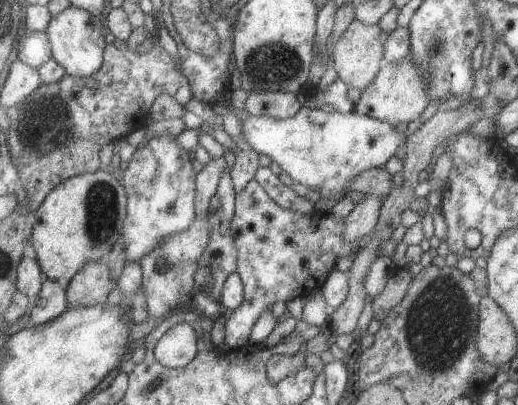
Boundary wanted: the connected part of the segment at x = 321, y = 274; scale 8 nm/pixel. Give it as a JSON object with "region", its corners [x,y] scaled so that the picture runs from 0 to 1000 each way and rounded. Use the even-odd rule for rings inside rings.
{"region":[[[488,444],[467,467],[467,477],[458,477],[444,575],[452,585],[456,674],[465,686],[473,741],[459,763],[432,778],[436,832],[431,859],[475,859],[490,798],[517,758],[537,743],[593,733],[625,706],[637,674],[647,669],[653,640],[680,640],[695,615],[689,600],[664,595],[660,570],[662,543],[639,523],[624,528],[606,519],[598,531],[583,531],[544,516],[521,491],[498,447]]]}

